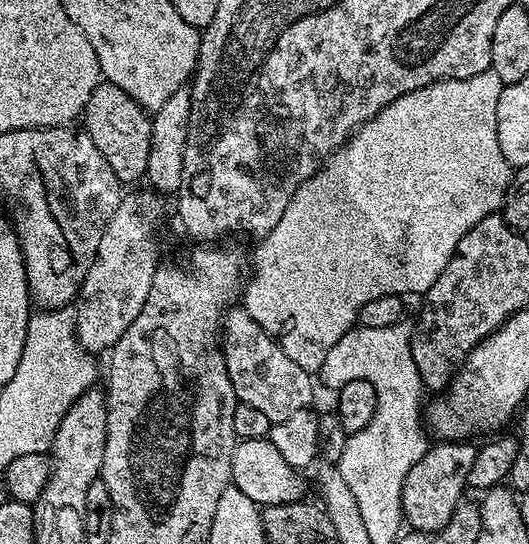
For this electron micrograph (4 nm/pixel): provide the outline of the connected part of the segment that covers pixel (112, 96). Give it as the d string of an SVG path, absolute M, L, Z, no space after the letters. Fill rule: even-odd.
M107 81L100 82L84 106L82 127L88 132L90 141L94 141L98 151L106 157L106 163L121 184L128 185L145 176L152 121L149 112L140 107L126 89L118 89L118 85Z

